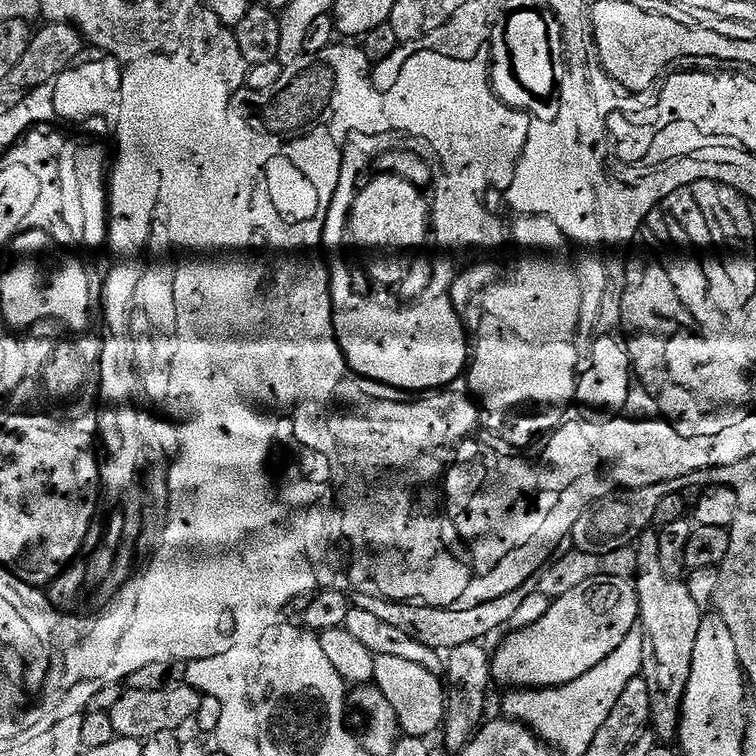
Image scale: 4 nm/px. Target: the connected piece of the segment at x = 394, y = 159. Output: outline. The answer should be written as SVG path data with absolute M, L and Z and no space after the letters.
M408 150L384 153L380 158L380 168L396 176L376 176L357 194L356 201L352 204L352 240L364 251L364 256L368 259L366 275L369 281L376 286L398 286L406 278L414 257L421 251L419 248L430 240L430 204L426 196L424 200L423 194L415 186L429 189L434 182L434 170L432 176L432 170L427 162Z

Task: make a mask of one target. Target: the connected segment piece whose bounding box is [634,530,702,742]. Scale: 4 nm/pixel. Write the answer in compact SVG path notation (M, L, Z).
M655 531L642 533L634 547L634 583L640 603L638 627L644 632L642 678L646 682L646 690L650 690L650 728L657 741L672 742L677 739L680 730L680 711L686 694L686 682L690 682L690 666L702 610L694 603L694 598L690 598L687 583L683 579L668 576L662 570Z

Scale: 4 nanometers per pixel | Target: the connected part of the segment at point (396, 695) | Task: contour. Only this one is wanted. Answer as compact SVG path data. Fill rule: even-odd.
M377 656L374 662L375 687L386 694L386 702L394 706L394 714L398 714L401 733L408 738L428 738L431 732L439 733L446 715L446 688L441 677L430 673L426 666L418 666L417 663L406 662L405 659Z

